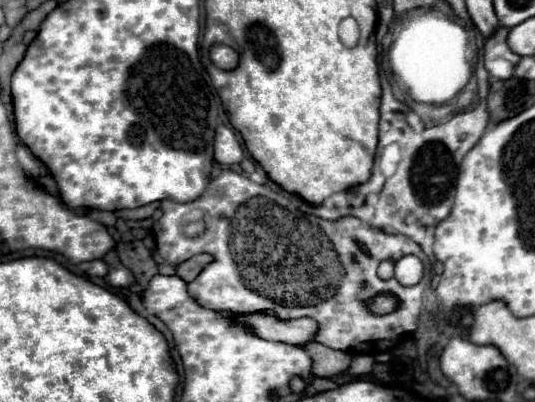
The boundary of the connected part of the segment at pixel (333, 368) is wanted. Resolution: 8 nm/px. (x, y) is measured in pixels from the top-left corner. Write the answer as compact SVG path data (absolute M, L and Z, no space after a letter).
M309 342L305 346L313 360L313 374L319 378L333 378L341 372L345 372L351 364L351 354L349 352L339 352L333 348L327 348L319 342Z

